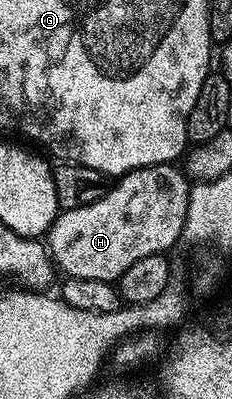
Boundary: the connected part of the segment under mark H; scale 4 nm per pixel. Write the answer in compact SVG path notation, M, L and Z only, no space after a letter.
M175 164L151 165L124 174L109 188L102 199L90 203L86 207L66 209L57 217L55 224L46 234L46 244L54 258L55 264L61 270L65 269L68 277L82 279L102 279L115 282L138 259L146 259L146 255L155 253L167 254L168 248L177 240L183 238L184 225L188 221L189 178L183 168Z

